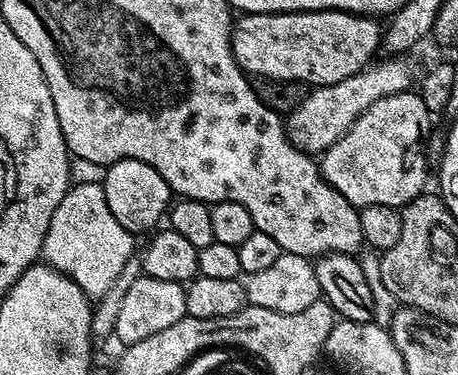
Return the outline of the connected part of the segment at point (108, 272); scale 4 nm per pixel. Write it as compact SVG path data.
M71 184L54 211L44 235L41 256L45 264L79 285L91 299L102 298L133 256L135 234L120 227L107 209L101 184Z

